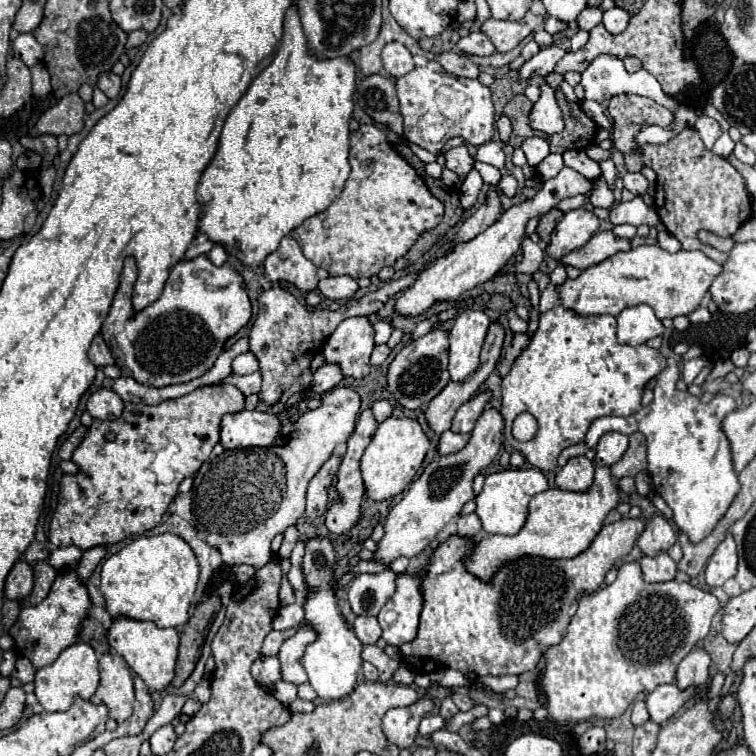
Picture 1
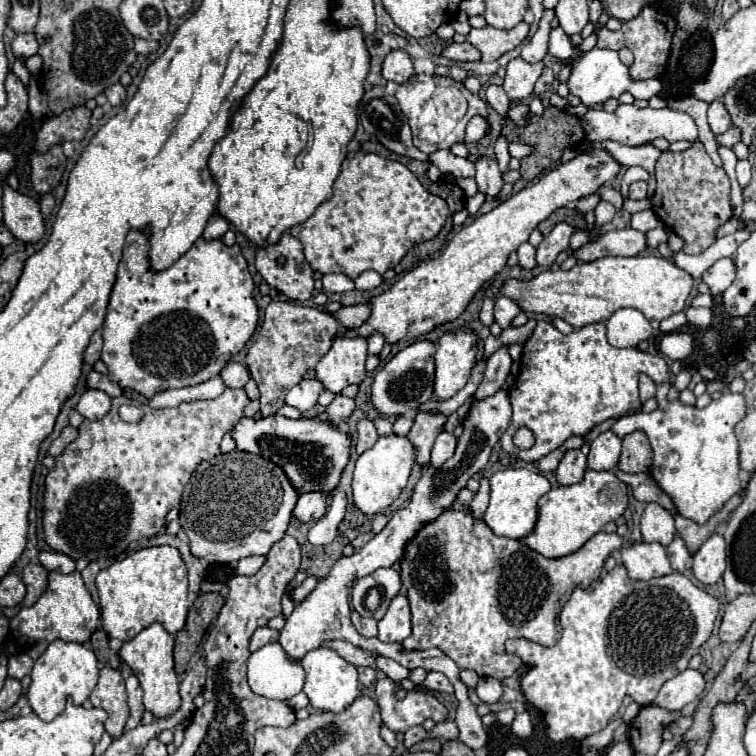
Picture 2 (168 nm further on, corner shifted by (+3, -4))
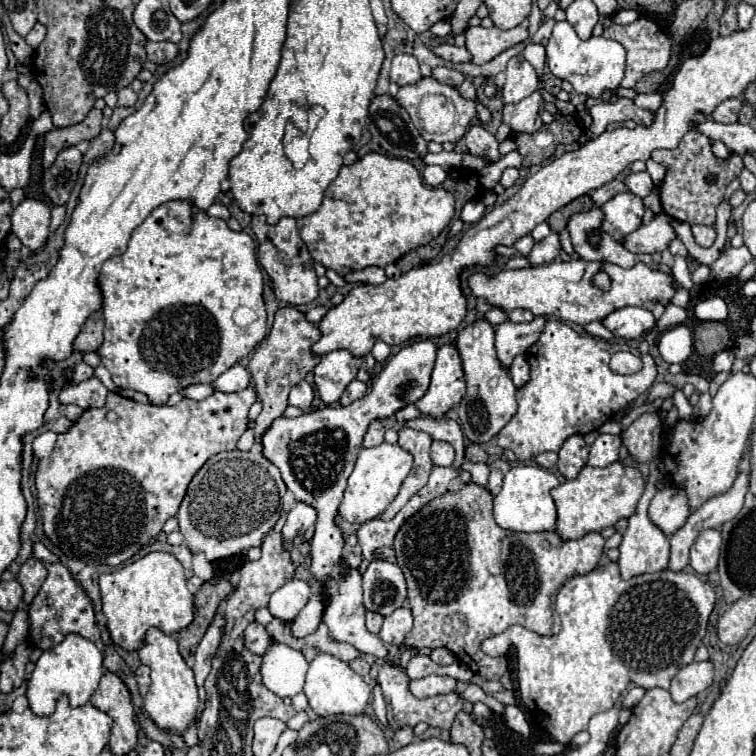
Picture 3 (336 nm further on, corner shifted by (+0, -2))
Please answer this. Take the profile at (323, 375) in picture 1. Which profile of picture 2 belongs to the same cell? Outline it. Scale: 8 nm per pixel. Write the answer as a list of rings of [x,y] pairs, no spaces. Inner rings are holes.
[[[312,378],[312,380],[302,380],[300,384],[296,384],[288,394],[286,394],[286,404],[288,406],[294,406],[302,412],[310,410],[316,402],[318,402],[318,396],[322,394],[322,384]]]

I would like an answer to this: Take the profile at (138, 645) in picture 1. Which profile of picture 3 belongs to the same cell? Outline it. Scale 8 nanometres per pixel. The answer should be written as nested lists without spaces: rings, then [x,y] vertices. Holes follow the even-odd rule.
[[[149,628],[143,640],[143,646],[137,650],[137,654],[141,664],[151,668],[151,686],[143,704],[145,712],[159,728],[175,732],[175,734],[183,734],[187,724],[195,718],[195,712],[199,708],[199,698],[197,698],[193,672],[181,658],[177,650],[177,640],[163,634],[159,628]]]

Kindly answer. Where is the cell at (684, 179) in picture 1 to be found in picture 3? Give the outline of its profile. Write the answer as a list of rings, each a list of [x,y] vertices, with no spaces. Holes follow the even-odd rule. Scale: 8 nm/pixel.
[[[695,130],[687,132],[675,150],[655,150],[651,160],[661,162],[667,170],[663,184],[661,184],[661,206],[663,212],[675,220],[693,224],[705,224],[707,212],[707,226],[715,224],[717,206],[725,200],[725,186],[731,178],[737,178],[743,170],[743,162],[739,154],[733,154],[729,160],[721,162],[711,152],[711,140]]]

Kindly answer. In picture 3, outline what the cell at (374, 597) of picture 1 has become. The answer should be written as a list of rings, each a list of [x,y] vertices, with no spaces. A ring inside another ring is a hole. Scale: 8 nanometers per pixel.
[[[373,560],[367,570],[363,572],[363,604],[367,610],[377,612],[381,616],[389,616],[395,608],[399,608],[403,604],[403,600],[407,598],[407,584],[403,578],[403,572],[397,564],[391,564],[387,560]],[[379,586],[389,586],[393,590],[391,598],[387,598],[381,604],[373,602],[373,594]]]

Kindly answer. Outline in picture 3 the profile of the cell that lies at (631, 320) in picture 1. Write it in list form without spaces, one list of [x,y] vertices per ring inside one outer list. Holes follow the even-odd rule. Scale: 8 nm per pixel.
[[[625,306],[625,308],[611,312],[603,320],[603,326],[611,330],[615,338],[641,340],[647,334],[647,330],[655,326],[655,318],[649,310],[643,310],[637,306]]]

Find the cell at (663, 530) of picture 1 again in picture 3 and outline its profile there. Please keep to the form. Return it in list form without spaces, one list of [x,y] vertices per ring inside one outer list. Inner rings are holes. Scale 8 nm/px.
[[[669,480],[665,488],[659,490],[649,504],[649,518],[665,536],[677,532],[685,524],[689,514],[691,512],[687,508],[685,492]]]

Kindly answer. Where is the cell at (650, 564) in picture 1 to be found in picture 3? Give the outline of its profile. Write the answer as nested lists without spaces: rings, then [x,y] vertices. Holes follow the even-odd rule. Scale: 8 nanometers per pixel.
[[[655,458],[651,464],[649,464],[649,470],[651,470],[651,476],[649,476],[649,484],[637,504],[637,510],[635,514],[629,518],[629,526],[623,534],[623,542],[619,546],[619,568],[621,568],[621,576],[623,580],[629,580],[633,576],[639,576],[639,574],[645,574],[645,572],[661,572],[661,570],[667,570],[669,568],[669,538],[659,530],[655,528],[655,524],[651,524],[649,516],[647,516],[647,506],[651,502],[651,498],[655,496],[657,488],[655,488],[655,482],[657,478],[663,476],[663,464],[659,458]]]

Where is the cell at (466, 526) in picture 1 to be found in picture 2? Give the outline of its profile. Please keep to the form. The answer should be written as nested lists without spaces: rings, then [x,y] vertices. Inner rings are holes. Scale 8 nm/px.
[[[480,478],[480,490],[474,494],[474,500],[470,502],[470,510],[476,518],[480,518],[486,512],[488,498],[490,498],[490,482],[488,478]]]

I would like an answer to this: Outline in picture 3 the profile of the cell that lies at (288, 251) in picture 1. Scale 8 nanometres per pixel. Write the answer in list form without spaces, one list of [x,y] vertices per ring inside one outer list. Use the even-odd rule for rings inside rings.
[[[263,216],[253,218],[251,228],[257,238],[257,260],[267,270],[267,274],[273,280],[273,292],[275,296],[291,306],[309,304],[317,298],[317,276],[313,270],[311,254],[307,252],[307,246],[303,244],[295,218],[281,218],[275,226],[269,226]]]

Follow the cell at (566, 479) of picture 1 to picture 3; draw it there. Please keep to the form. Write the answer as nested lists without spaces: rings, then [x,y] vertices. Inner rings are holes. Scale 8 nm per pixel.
[[[575,434],[561,446],[557,468],[567,480],[575,480],[581,468],[587,464],[587,456],[589,456],[589,448],[583,442],[583,436]]]

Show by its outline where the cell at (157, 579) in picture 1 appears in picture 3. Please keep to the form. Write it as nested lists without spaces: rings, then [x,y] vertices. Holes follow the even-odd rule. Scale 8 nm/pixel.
[[[151,552],[117,572],[103,574],[99,588],[111,640],[123,650],[137,650],[143,644],[145,632],[153,626],[165,634],[177,634],[193,620],[193,594],[187,590],[181,562],[169,552]]]

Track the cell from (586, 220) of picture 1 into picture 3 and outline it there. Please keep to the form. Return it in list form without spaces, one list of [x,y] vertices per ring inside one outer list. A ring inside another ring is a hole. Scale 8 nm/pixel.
[[[551,232],[547,238],[543,238],[541,242],[537,242],[529,254],[529,262],[533,266],[537,264],[549,264],[553,262],[561,252],[561,242],[559,242],[559,234]]]

